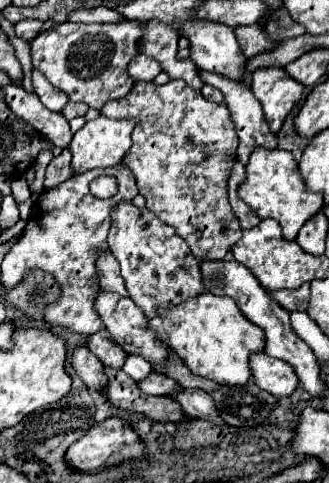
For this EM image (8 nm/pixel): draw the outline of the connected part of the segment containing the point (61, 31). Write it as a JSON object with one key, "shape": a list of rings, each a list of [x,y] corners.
{"shape":[[[65,21],[35,37],[31,45],[33,67],[39,69],[51,85],[63,89],[71,101],[101,109],[107,101],[123,99],[131,91],[133,79],[127,75],[127,63],[137,55],[137,41],[141,35],[143,29],[135,21],[113,25]]]}

